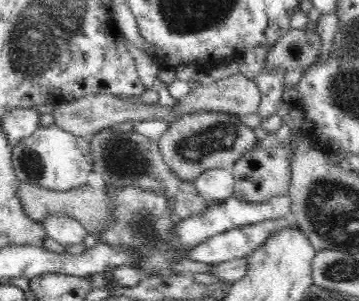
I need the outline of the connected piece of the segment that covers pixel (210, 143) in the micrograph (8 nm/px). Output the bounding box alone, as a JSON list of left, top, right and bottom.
[157,111,259,184]

